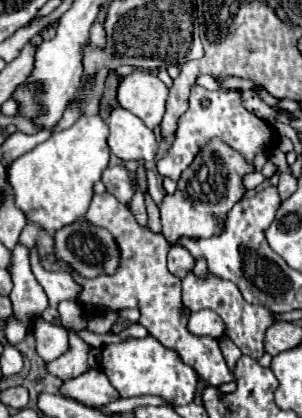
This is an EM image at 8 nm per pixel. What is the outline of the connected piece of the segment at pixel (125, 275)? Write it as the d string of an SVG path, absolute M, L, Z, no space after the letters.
M94 194L90 208L84 216L88 222L96 226L104 226L106 230L112 232L120 246L122 254L122 266L114 276L98 276L94 280L84 280L76 272L72 276L82 284L82 294L78 296L76 302L84 302L82 308L86 312L90 310L124 310L124 308L140 308L140 324L150 332L156 334L156 340L160 340L166 348L172 348L180 354L180 358L190 364L198 376L208 382L210 386L220 386L226 382L234 380L234 374L230 372L218 340L210 336L196 336L188 330L188 316L186 310L182 308L182 284L180 278L172 276L166 268L166 254L168 254L168 242L164 240L162 234L152 234L148 228L140 228L128 210L128 206L120 204L112 194Z

